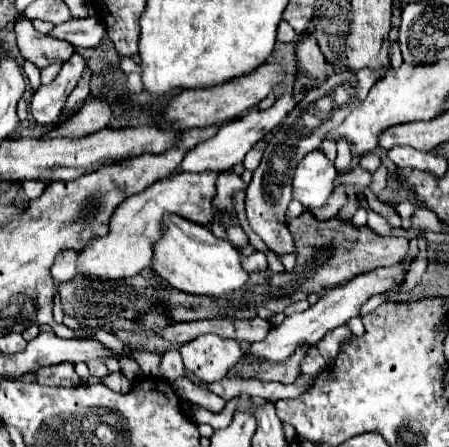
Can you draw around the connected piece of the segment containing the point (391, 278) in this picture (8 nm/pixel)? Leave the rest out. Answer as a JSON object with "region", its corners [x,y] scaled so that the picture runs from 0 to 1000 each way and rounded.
{"region":[[[878,593],[878,597],[846,597],[833,602],[829,611],[811,611],[802,620],[788,620],[784,629],[775,629],[775,638],[757,638],[748,647],[731,647],[731,655],[722,655],[704,682],[690,682],[682,696],[673,700],[655,700],[646,709],[637,709],[624,727],[606,732],[601,745],[592,749],[588,763],[566,767],[552,790],[561,790],[566,799],[584,799],[584,803],[601,803],[601,808],[633,808],[641,803],[659,776],[668,772],[704,772],[731,740],[766,727],[775,714],[793,709],[806,678],[815,678],[829,660],[846,660],[846,655],[864,655],[878,642],[891,642],[904,629],[904,602],[900,593]]]}

